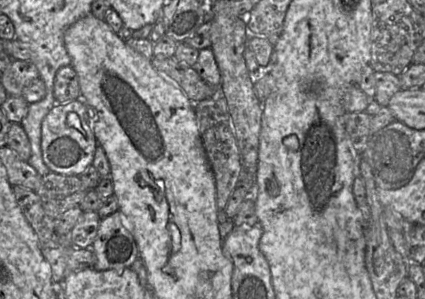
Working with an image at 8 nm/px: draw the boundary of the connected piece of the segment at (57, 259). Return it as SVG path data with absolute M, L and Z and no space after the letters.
M61 243L41 251L51 266L54 283L63 283L70 273L93 268L96 262L96 256L91 248L76 248L69 243Z

